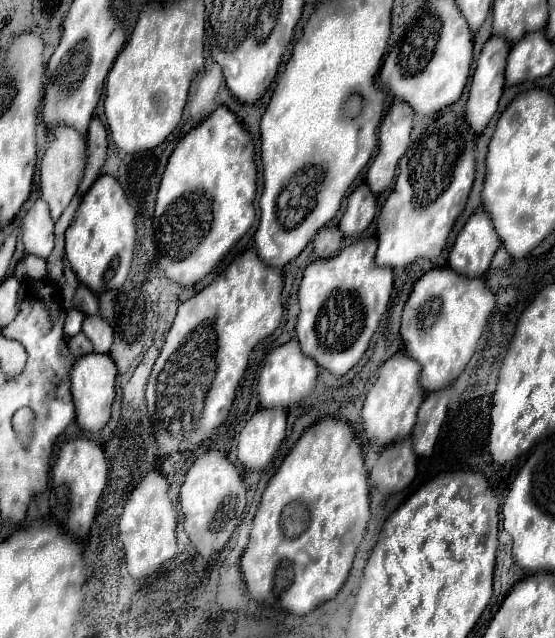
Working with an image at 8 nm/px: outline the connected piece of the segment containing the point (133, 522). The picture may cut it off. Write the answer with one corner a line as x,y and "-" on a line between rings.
151,471
143,477
143,481
135,487
135,491
129,495
123,515
119,517
119,539
125,547
125,561
127,571
135,579
149,577
155,573
165,561
175,557
177,541
175,541
175,527
177,527
177,515
169,499
169,483
159,471

